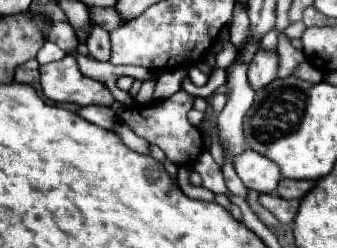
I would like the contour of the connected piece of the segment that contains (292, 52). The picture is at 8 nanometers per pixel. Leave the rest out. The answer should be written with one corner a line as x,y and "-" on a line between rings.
279,32
279,42
277,42
277,48
279,48
279,56
281,56
281,70
279,70
279,78
285,78
285,76
291,76
291,72
295,70
295,66
299,62
303,62
303,52
301,50
295,50
289,42
289,38
285,36
285,32

